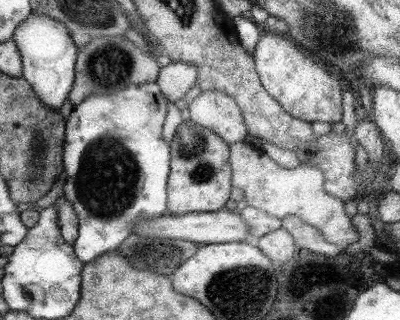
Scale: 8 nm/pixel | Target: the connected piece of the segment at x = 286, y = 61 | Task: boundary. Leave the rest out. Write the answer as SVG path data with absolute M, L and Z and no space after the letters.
M265 31L251 55L262 87L289 116L307 123L333 124L341 121L342 91L339 83L331 78L329 70L313 64L308 55L284 34Z

